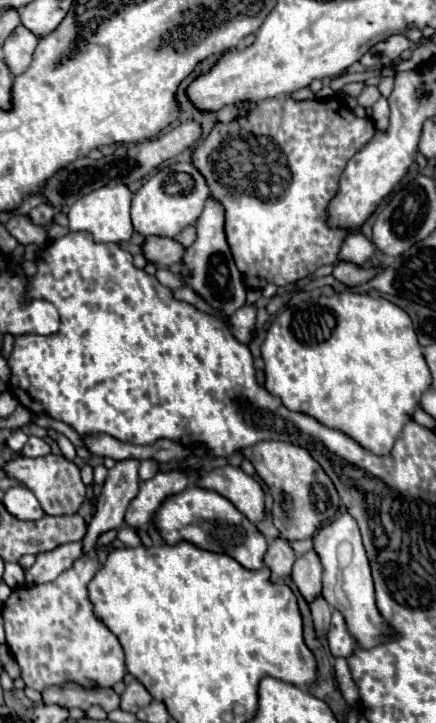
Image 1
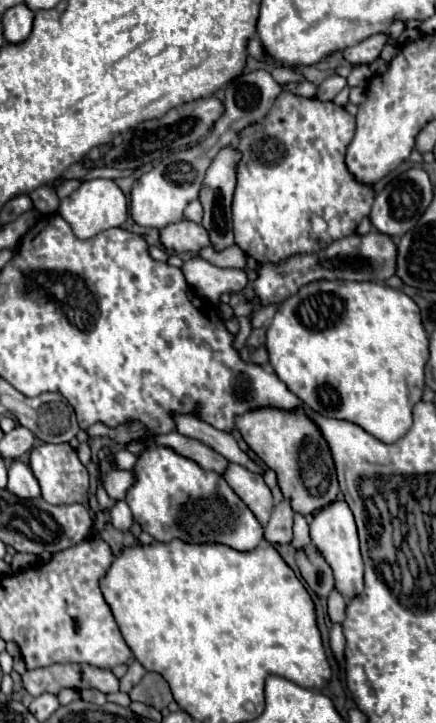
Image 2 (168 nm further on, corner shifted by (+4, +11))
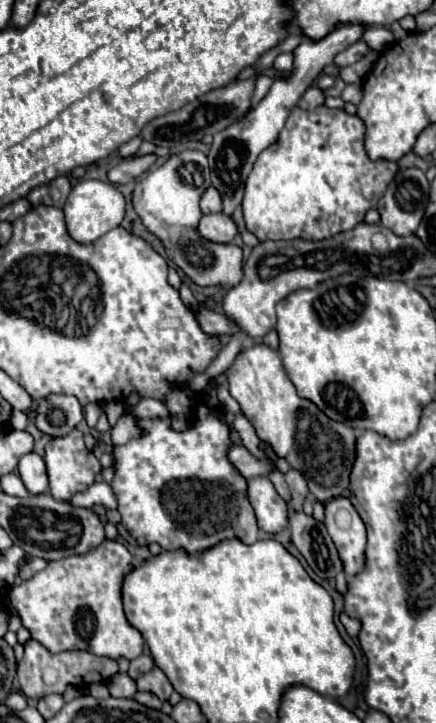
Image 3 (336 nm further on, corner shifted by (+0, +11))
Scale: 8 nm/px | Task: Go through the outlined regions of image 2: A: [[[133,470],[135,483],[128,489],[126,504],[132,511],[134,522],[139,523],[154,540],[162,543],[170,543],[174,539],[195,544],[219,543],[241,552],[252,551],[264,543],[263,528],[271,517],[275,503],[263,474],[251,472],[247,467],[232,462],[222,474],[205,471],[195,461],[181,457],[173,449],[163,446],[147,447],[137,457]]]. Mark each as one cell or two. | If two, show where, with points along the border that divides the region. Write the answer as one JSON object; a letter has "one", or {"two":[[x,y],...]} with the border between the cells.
{"A":{"two":[[221,474],[220,476],[223,480],[263,527]]}}

